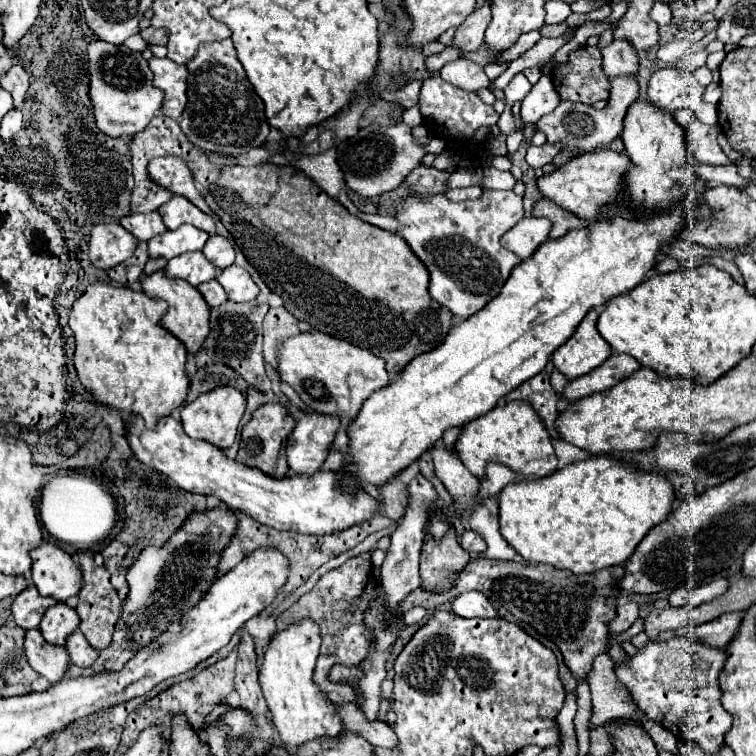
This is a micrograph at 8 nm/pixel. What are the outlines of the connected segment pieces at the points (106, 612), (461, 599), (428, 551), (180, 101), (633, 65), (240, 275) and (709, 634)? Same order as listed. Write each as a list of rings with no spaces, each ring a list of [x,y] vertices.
[[[80,551],[78,559],[82,563],[82,573],[84,573],[84,587],[78,595],[78,605],[76,605],[76,611],[80,615],[78,629],[84,633],[84,637],[94,649],[106,649],[112,643],[114,625],[120,619],[120,609],[122,609],[120,599],[116,595],[116,589],[110,585],[110,573],[94,563],[90,551]]]
[[[466,591],[452,601],[452,609],[462,617],[498,617],[498,611],[490,605],[490,601],[480,591]]]
[[[450,529],[440,541],[426,535],[420,555],[422,589],[430,593],[448,593],[458,579],[458,571],[462,571],[468,561],[470,555],[460,547],[454,529]]]
[[[150,59],[150,69],[154,73],[154,85],[160,87],[166,97],[162,103],[162,113],[178,119],[188,103],[188,67],[186,65],[176,65],[174,61],[166,59]]]
[[[612,41],[604,51],[604,73],[612,81],[624,75],[636,75],[638,55],[628,41]]]
[[[230,265],[228,269],[224,269],[216,281],[220,281],[220,285],[224,287],[224,291],[228,293],[228,299],[244,303],[244,301],[252,301],[258,295],[258,287],[252,281],[250,273],[238,265]]]
[[[744,611],[736,613],[724,613],[704,625],[698,625],[692,631],[692,637],[710,645],[710,647],[726,647],[740,629],[740,619],[744,617]]]

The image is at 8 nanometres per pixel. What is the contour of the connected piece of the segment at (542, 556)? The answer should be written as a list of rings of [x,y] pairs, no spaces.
[[[590,457],[588,461],[570,463],[540,479],[508,483],[500,495],[502,537],[530,563],[548,563],[556,569],[568,569],[576,575],[592,573],[612,565],[624,565],[646,533],[662,523],[674,503],[674,487],[658,473],[638,473],[614,457]]]

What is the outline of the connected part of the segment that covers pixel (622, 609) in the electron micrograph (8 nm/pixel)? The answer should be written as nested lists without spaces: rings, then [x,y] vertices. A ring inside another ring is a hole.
[[[622,601],[616,609],[616,617],[608,623],[608,627],[614,633],[624,633],[636,619],[638,619],[638,603]]]

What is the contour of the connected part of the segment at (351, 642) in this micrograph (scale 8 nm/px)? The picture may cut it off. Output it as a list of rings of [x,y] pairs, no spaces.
[[[362,553],[362,555],[348,559],[342,567],[322,575],[312,591],[302,595],[298,599],[298,603],[294,603],[290,609],[280,613],[276,619],[278,631],[284,629],[288,623],[294,623],[302,617],[310,617],[320,625],[322,647],[320,647],[314,679],[316,679],[316,685],[320,687],[320,691],[324,691],[328,695],[328,699],[334,701],[336,705],[344,705],[344,703],[354,701],[356,693],[348,683],[330,683],[328,681],[330,667],[336,663],[344,663],[344,665],[356,663],[358,665],[368,655],[370,633],[364,627],[362,619],[364,619],[364,611],[370,607],[370,601],[374,597],[376,597],[376,579],[372,573],[370,553]]]

